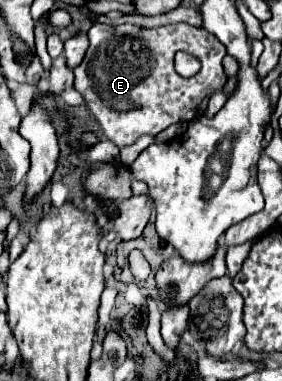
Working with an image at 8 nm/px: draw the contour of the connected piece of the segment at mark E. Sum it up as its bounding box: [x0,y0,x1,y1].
[75,23,227,147]

